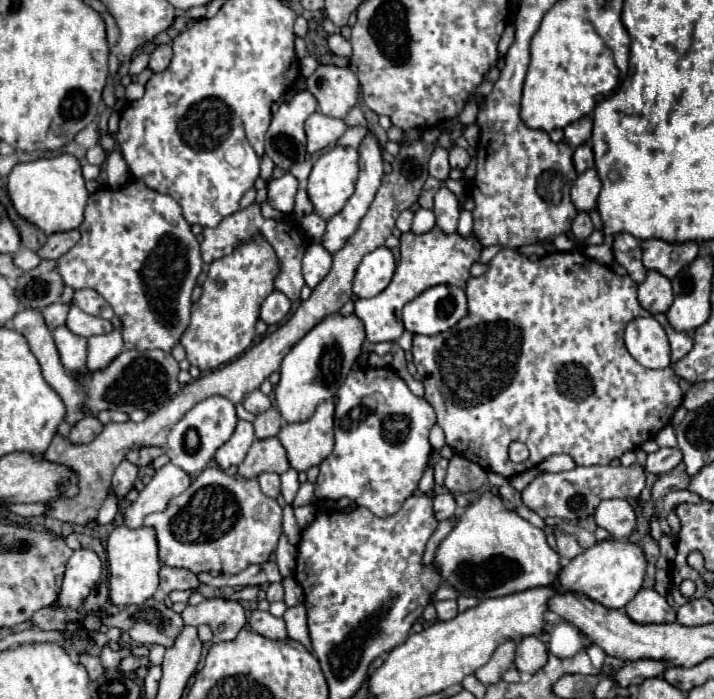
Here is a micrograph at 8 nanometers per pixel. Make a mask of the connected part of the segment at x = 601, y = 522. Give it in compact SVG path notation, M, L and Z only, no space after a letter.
M605 500L595 510L595 522L615 540L627 540L637 528L637 514L627 500Z

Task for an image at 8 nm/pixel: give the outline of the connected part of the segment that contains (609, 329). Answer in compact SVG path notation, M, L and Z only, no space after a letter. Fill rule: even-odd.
M501 248L495 254L495 258L489 262L489 270L485 274L481 274L479 278L469 278L469 282L465 286L465 294L469 300L467 316L463 320L459 320L453 328L449 328L441 334L435 334L435 336L417 334L413 338L411 352L413 352L413 362L417 366L417 372L421 376L421 382L425 386L425 400L435 408L437 424L445 432L447 446L455 454L479 464L487 472L497 472L505 478L511 478L519 472L535 468L539 462L543 462L545 458L549 458L553 454L569 454L575 460L575 464L579 464L579 466L609 464L613 458L621 458L625 452L639 448L649 438L655 438L657 432L669 424L673 412L681 406L683 392L679 388L679 378L673 374L673 370L671 368L649 370L649 368L641 366L625 348L623 332L625 332L627 322L631 322L633 318L639 318L639 316L649 316L649 312L645 308L641 308L641 304L637 302L637 284L629 276L619 276L609 266L603 266L603 264L591 260L587 254L551 252L551 254L531 262L527 256L519 254L517 250ZM515 440L527 444L527 448L529 448L529 458L525 460L525 464L513 464L507 456L507 448Z

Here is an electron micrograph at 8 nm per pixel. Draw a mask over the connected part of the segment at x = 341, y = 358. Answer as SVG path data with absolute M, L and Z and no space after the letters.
M355 314L327 316L311 332L307 332L281 362L281 370L279 370L281 380L275 388L275 400L281 418L287 424L305 422L313 416L315 408L321 402L333 400L339 386L345 382L347 372L357 362L363 342L365 342L363 322Z

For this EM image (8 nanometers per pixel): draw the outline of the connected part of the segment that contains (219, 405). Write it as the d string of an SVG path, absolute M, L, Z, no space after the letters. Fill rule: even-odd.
M221 396L207 398L207 400L199 402L197 406L193 406L193 408L171 428L169 440L167 440L169 446L167 446L165 450L167 450L167 454L169 454L169 458L171 458L171 462L173 462L175 466L179 466L179 468L181 468L183 472L187 472L189 476L195 476L195 474L199 474L201 470L205 470L205 466L211 462L215 450L217 450L219 446L223 446L223 444L231 438L231 434L233 434L233 430L235 430L235 424L237 424L235 406L233 406L227 398L221 398ZM189 428L197 430L197 434L199 434L199 448L197 448L193 454L187 454L187 452L185 452L185 432L187 432Z

